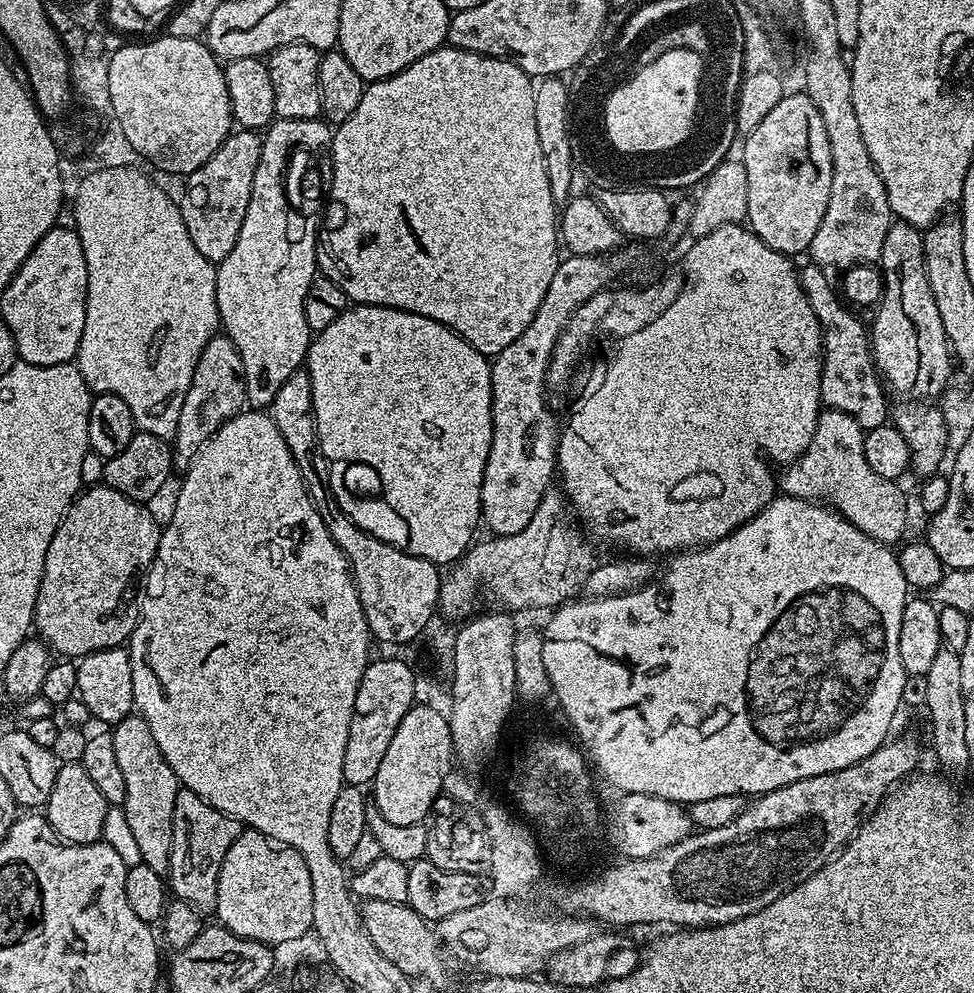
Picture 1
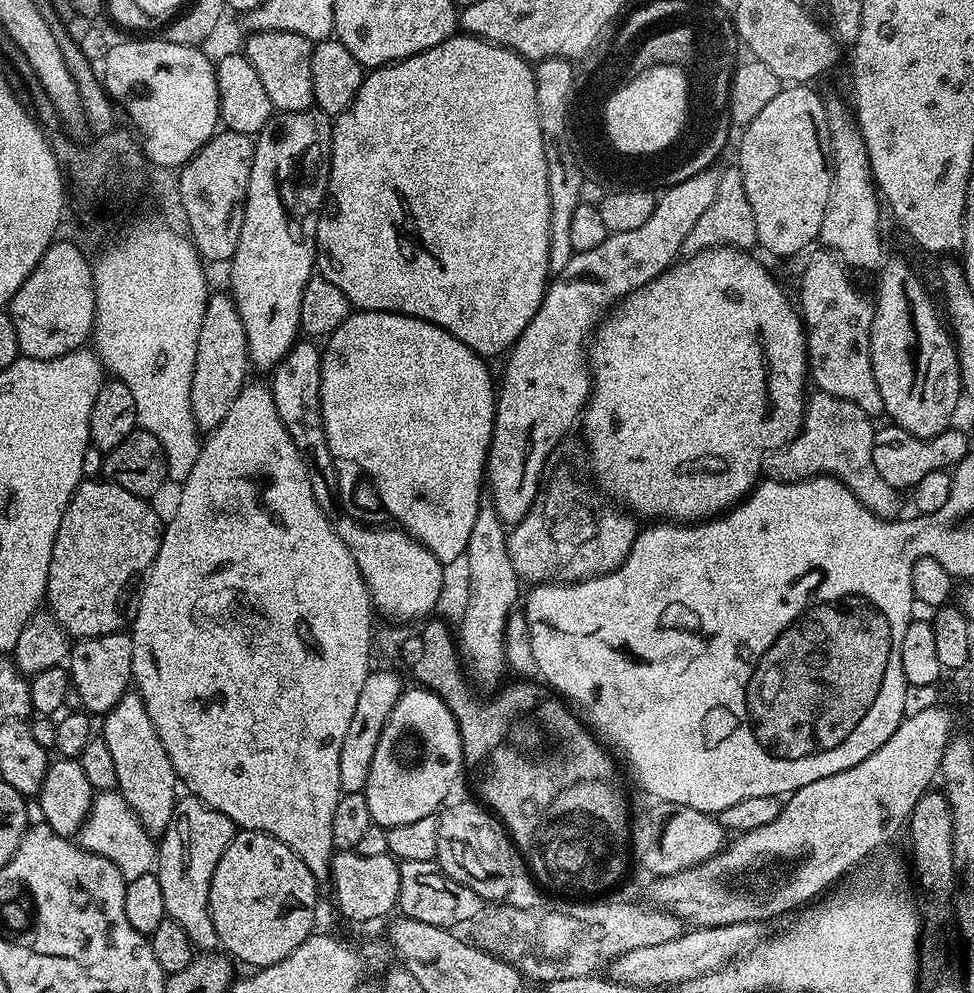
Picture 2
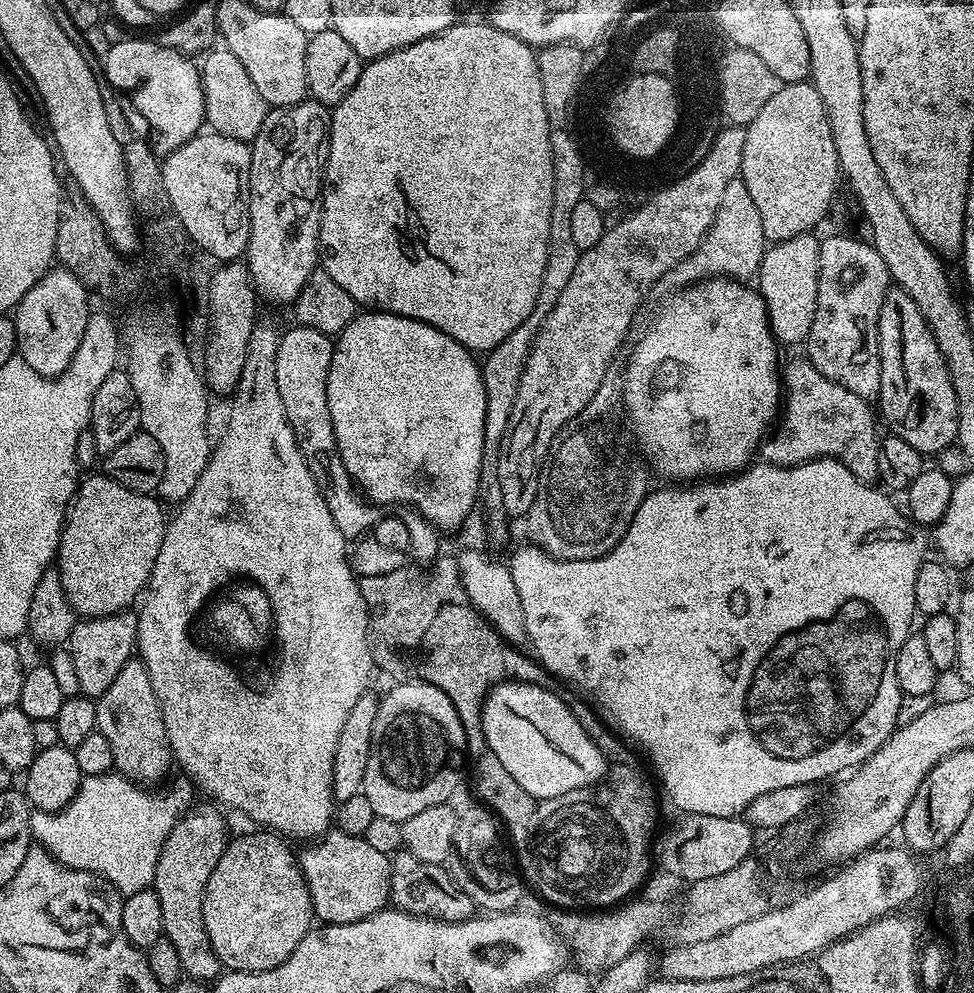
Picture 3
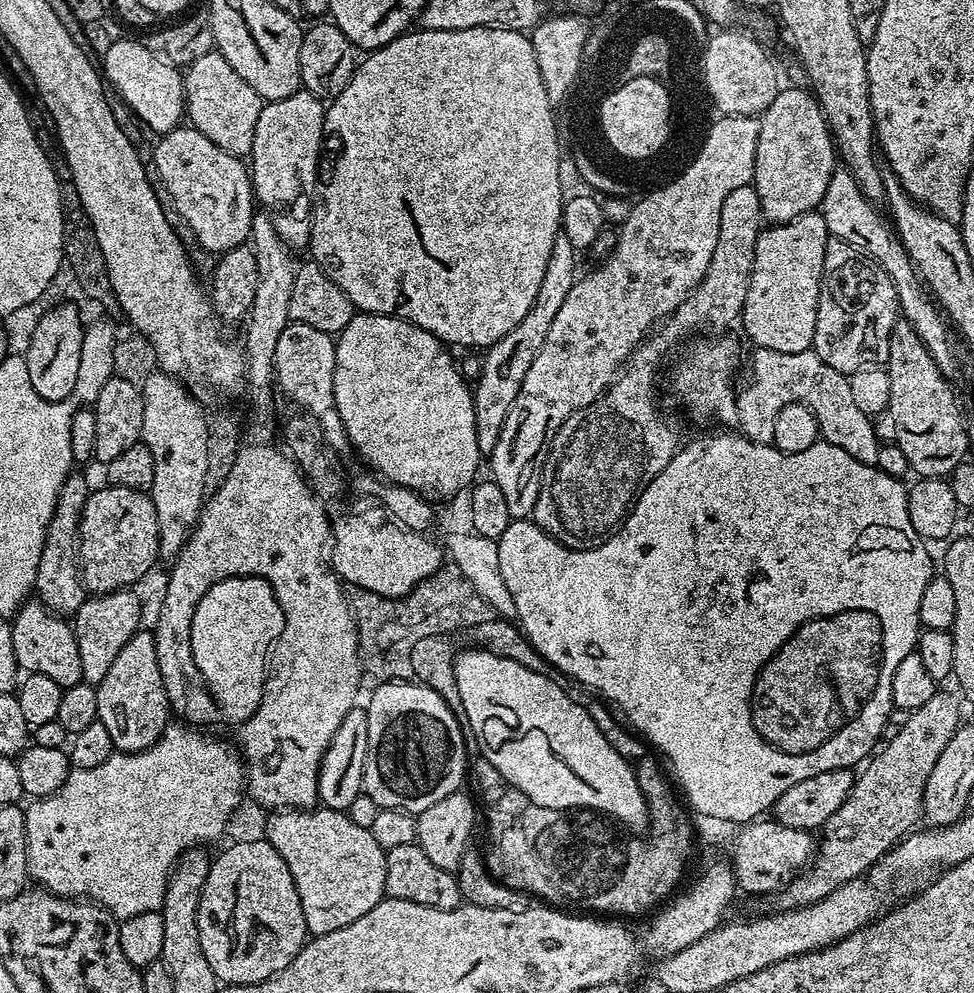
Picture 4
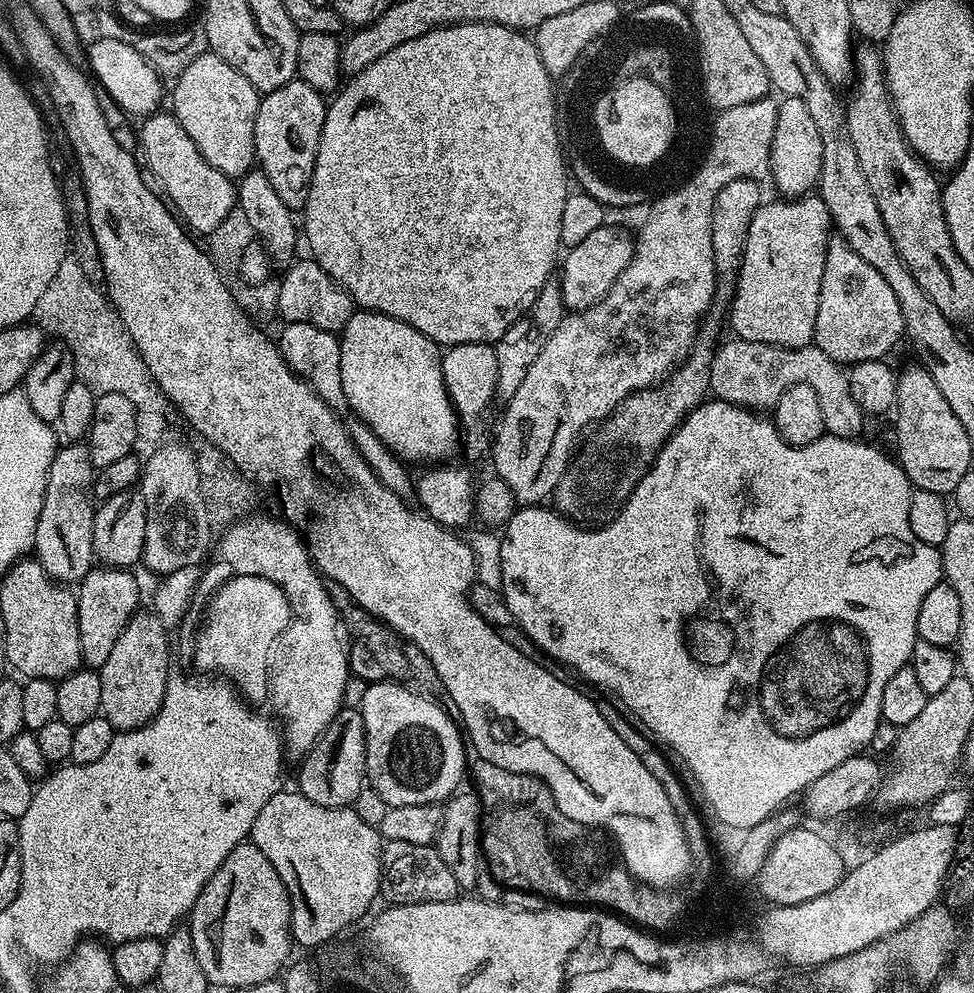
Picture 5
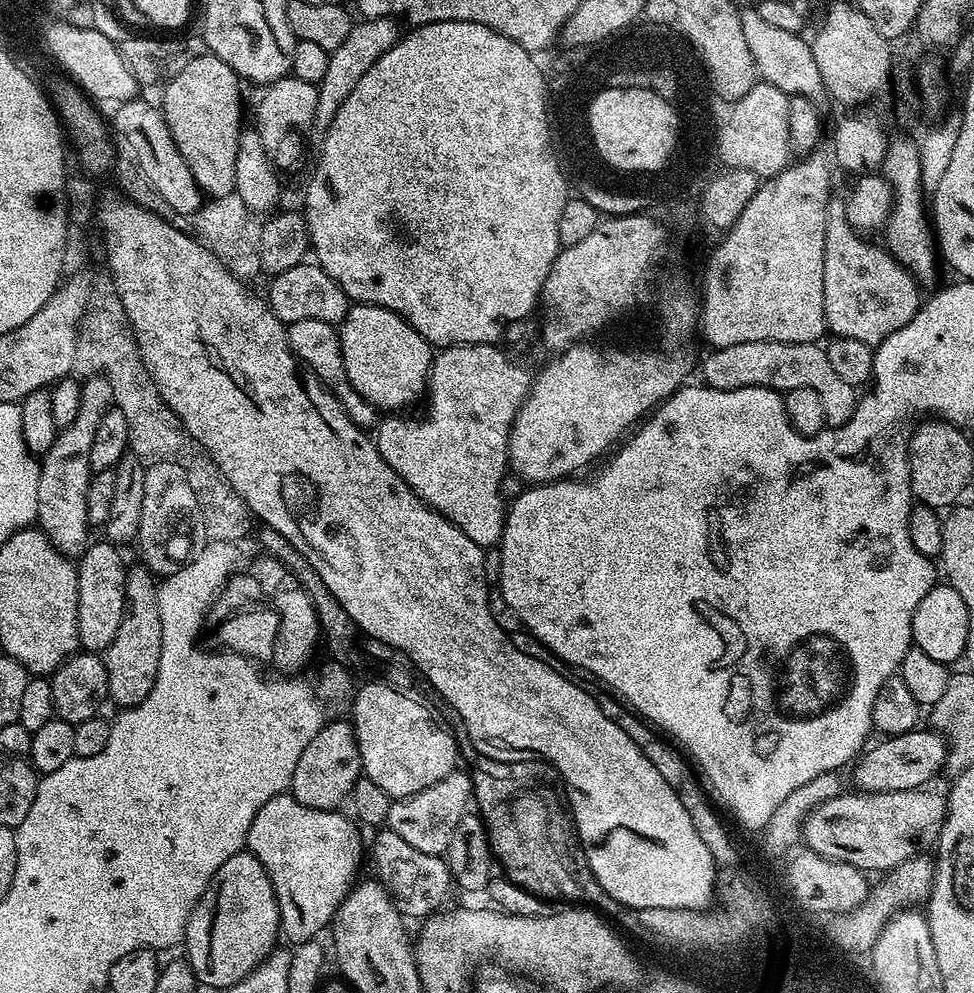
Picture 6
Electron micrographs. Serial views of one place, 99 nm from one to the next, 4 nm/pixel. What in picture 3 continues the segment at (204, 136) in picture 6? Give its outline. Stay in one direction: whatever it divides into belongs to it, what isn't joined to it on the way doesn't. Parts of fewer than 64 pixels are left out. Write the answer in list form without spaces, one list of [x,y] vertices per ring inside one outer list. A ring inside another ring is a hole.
[[[216,46],[199,61],[198,67],[204,91],[204,119],[207,127],[226,138],[249,142],[255,140],[258,130],[262,130],[262,122],[268,117],[270,106],[262,94],[258,94],[242,62],[238,62],[237,56],[230,49]]]

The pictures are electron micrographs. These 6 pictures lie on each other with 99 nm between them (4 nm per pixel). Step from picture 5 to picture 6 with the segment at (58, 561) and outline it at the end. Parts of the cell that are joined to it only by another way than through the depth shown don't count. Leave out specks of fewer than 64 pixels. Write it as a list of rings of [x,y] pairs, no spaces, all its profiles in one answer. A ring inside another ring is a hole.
[[[89,376],[81,383],[82,406],[70,426],[59,429],[56,441],[39,461],[38,478],[38,527],[50,538],[50,542],[69,558],[84,555],[84,549],[90,543],[88,515],[86,514],[86,490],[92,481],[90,466],[90,446],[94,446],[94,433],[98,431],[98,422],[108,413],[114,404],[112,383],[106,376]]]

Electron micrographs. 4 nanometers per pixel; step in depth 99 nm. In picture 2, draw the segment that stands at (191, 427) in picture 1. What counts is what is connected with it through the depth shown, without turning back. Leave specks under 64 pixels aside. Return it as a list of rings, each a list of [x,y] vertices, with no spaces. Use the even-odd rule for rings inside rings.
[[[213,291],[206,302],[206,314],[202,314],[202,330],[198,330],[198,354],[190,386],[190,406],[199,425],[226,418],[230,406],[234,406],[234,398],[238,398],[249,379],[248,372],[248,339],[236,303],[227,291]]]

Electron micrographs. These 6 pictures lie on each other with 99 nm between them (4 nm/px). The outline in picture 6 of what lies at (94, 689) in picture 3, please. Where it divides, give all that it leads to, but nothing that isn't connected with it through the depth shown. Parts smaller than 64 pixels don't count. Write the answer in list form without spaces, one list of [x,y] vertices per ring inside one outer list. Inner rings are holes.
[[[89,543],[84,555],[79,557],[78,574],[78,638],[80,648],[86,652],[103,654],[108,651],[118,626],[124,617],[124,583],[128,580],[126,563],[120,557],[115,543]]]

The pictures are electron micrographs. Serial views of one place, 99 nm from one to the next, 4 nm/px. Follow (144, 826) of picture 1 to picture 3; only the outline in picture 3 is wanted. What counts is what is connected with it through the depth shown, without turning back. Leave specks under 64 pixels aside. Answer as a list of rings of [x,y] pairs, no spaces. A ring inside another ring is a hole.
[[[138,658],[130,659],[122,666],[118,678],[110,685],[110,690],[96,700],[96,731],[101,732],[110,742],[110,751],[114,754],[114,768],[122,776],[137,782],[156,780],[168,767],[173,767],[172,751],[168,745],[166,722],[162,722],[162,710],[158,698],[154,694],[154,686],[150,686],[150,674],[146,666]]]

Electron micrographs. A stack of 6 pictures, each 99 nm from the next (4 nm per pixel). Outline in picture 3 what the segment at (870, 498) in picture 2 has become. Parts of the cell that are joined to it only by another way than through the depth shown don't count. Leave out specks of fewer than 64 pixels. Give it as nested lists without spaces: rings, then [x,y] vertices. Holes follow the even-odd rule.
[[[800,358],[800,360],[790,361],[789,364],[787,361],[783,365],[782,404],[784,425],[781,426],[780,433],[773,440],[765,439],[758,448],[758,456],[763,463],[791,470],[796,464],[806,464],[827,458],[829,461],[846,466],[846,470],[854,474],[856,480],[872,482],[879,477],[878,458],[882,440],[880,436],[876,437],[877,417],[869,401],[858,398],[858,394],[850,394],[850,390],[846,390],[846,386],[838,386],[838,382],[830,382],[826,374],[818,374],[816,367],[807,358]]]

